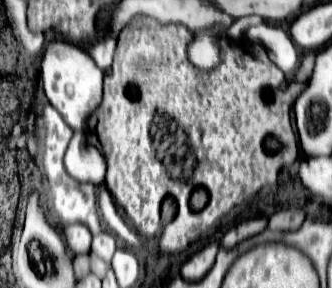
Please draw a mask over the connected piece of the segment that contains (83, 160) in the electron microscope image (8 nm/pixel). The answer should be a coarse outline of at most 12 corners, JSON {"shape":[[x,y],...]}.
{"shape":[[75,133],[65,153],[65,169],[81,183],[105,181],[105,159]]}

